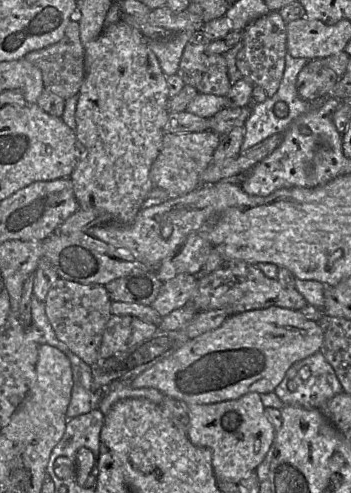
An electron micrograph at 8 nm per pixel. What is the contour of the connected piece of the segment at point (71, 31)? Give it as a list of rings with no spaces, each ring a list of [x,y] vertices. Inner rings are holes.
[[[76,18],[68,23],[64,36],[57,43],[35,50],[23,58],[40,69],[42,73],[44,90],[54,93],[64,100],[77,95],[85,76],[84,46],[80,40],[80,28]]]

